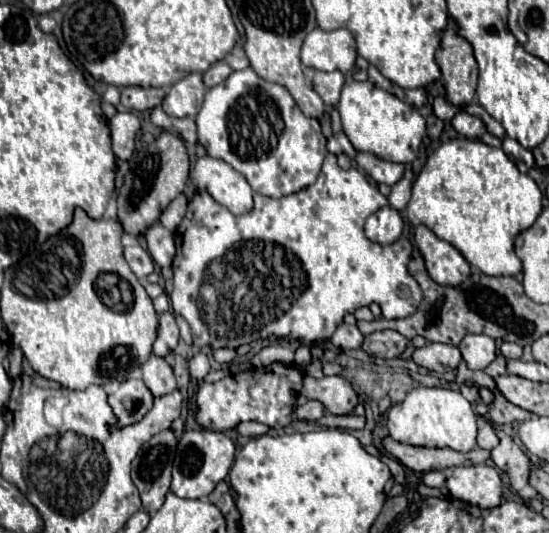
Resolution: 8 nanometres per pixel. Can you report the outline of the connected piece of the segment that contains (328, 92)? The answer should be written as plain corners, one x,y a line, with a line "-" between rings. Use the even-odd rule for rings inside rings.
316,71
314,89
322,97
326,107
336,107
338,105
342,87
344,87
344,73
340,73
340,71
332,71
332,73

